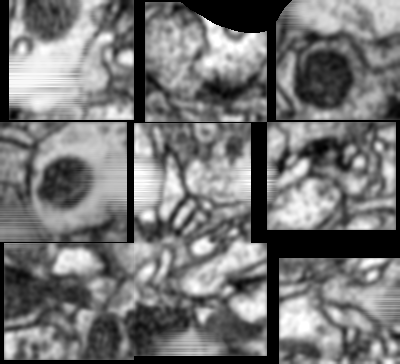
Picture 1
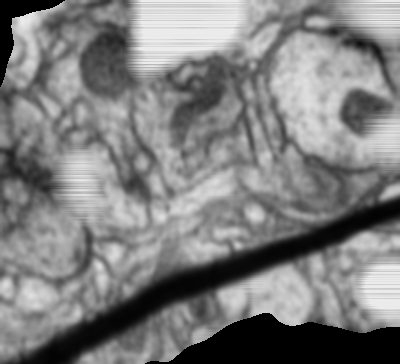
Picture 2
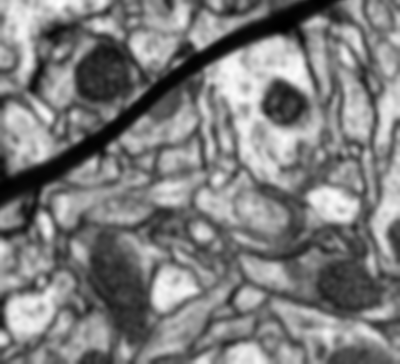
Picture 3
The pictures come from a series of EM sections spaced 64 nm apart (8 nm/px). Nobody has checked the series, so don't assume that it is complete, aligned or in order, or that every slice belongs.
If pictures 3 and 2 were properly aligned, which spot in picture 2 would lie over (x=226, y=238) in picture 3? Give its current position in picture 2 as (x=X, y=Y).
(x=278, y=216)

